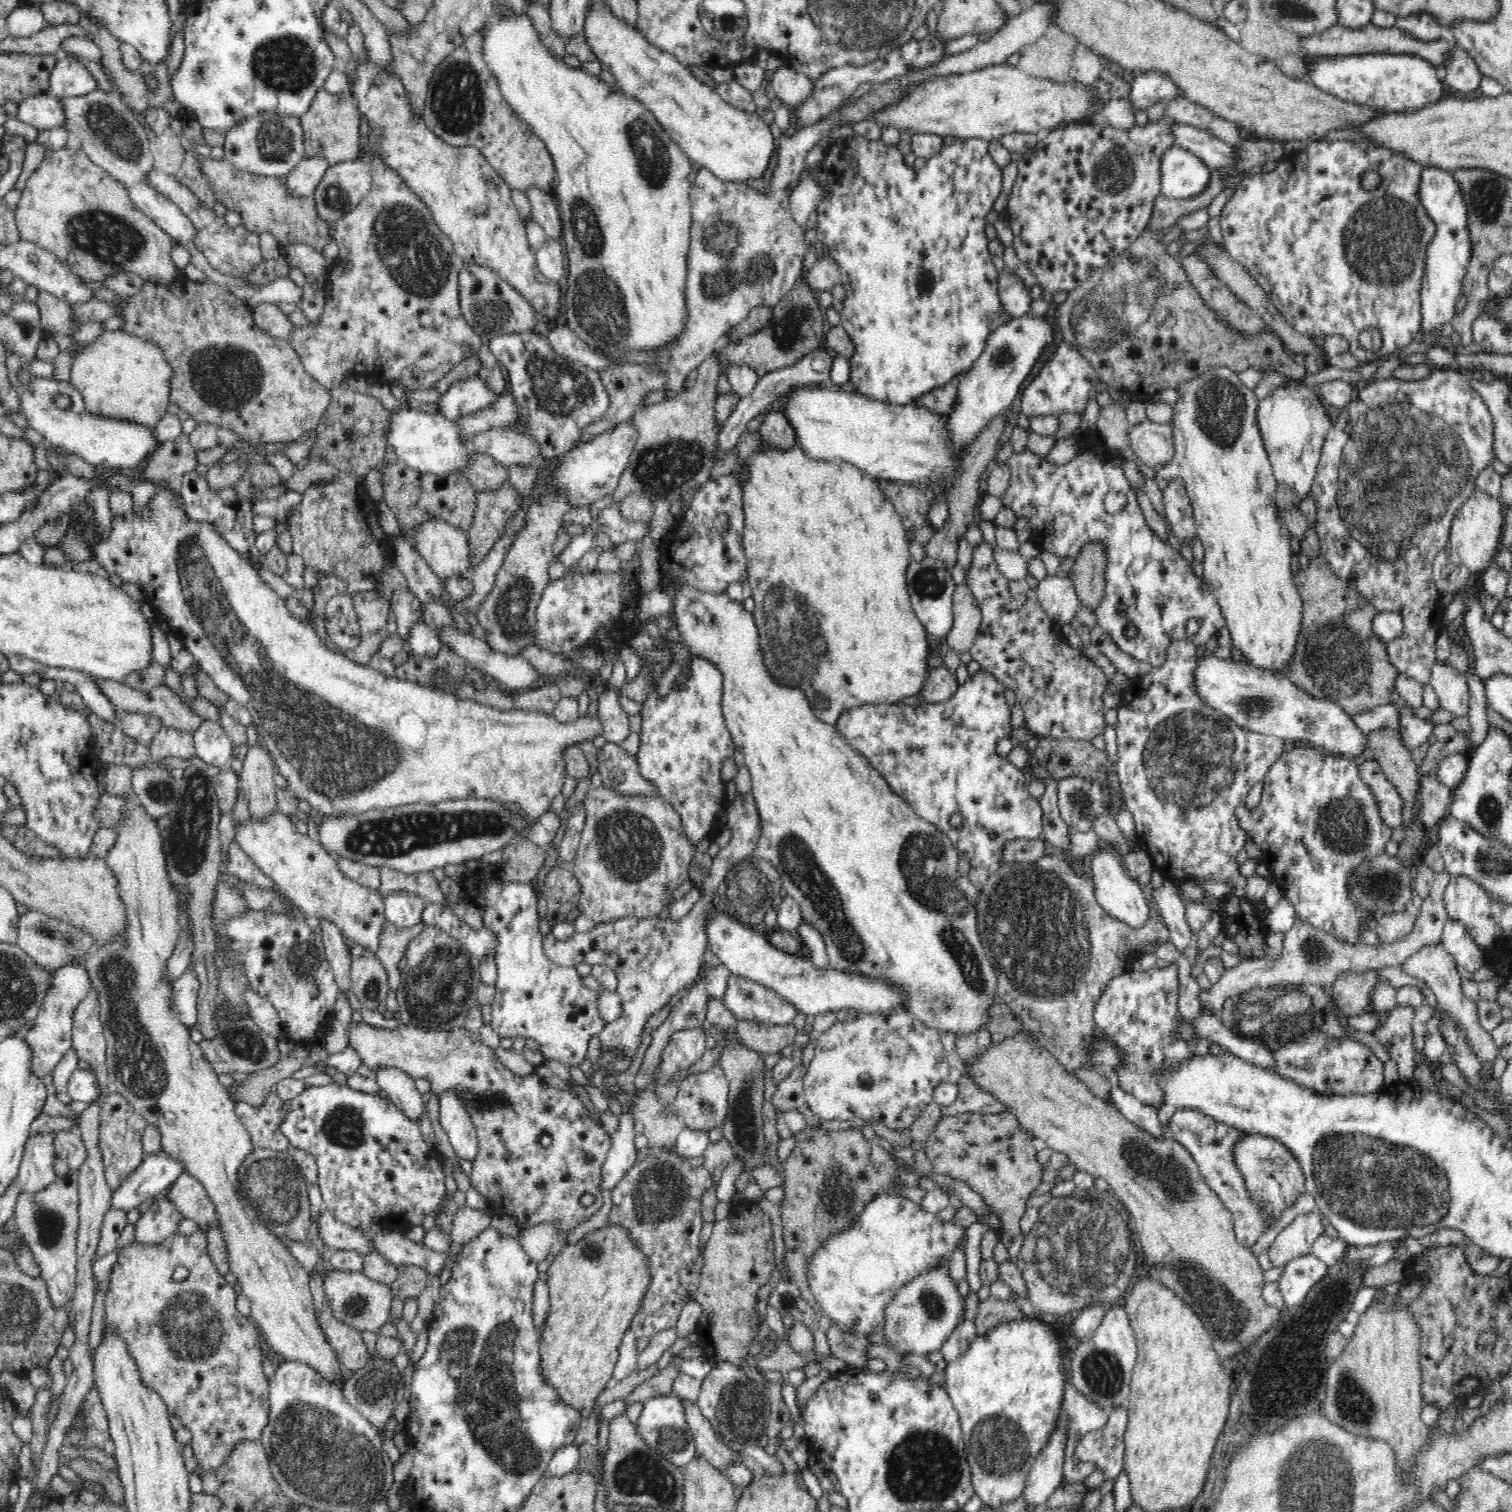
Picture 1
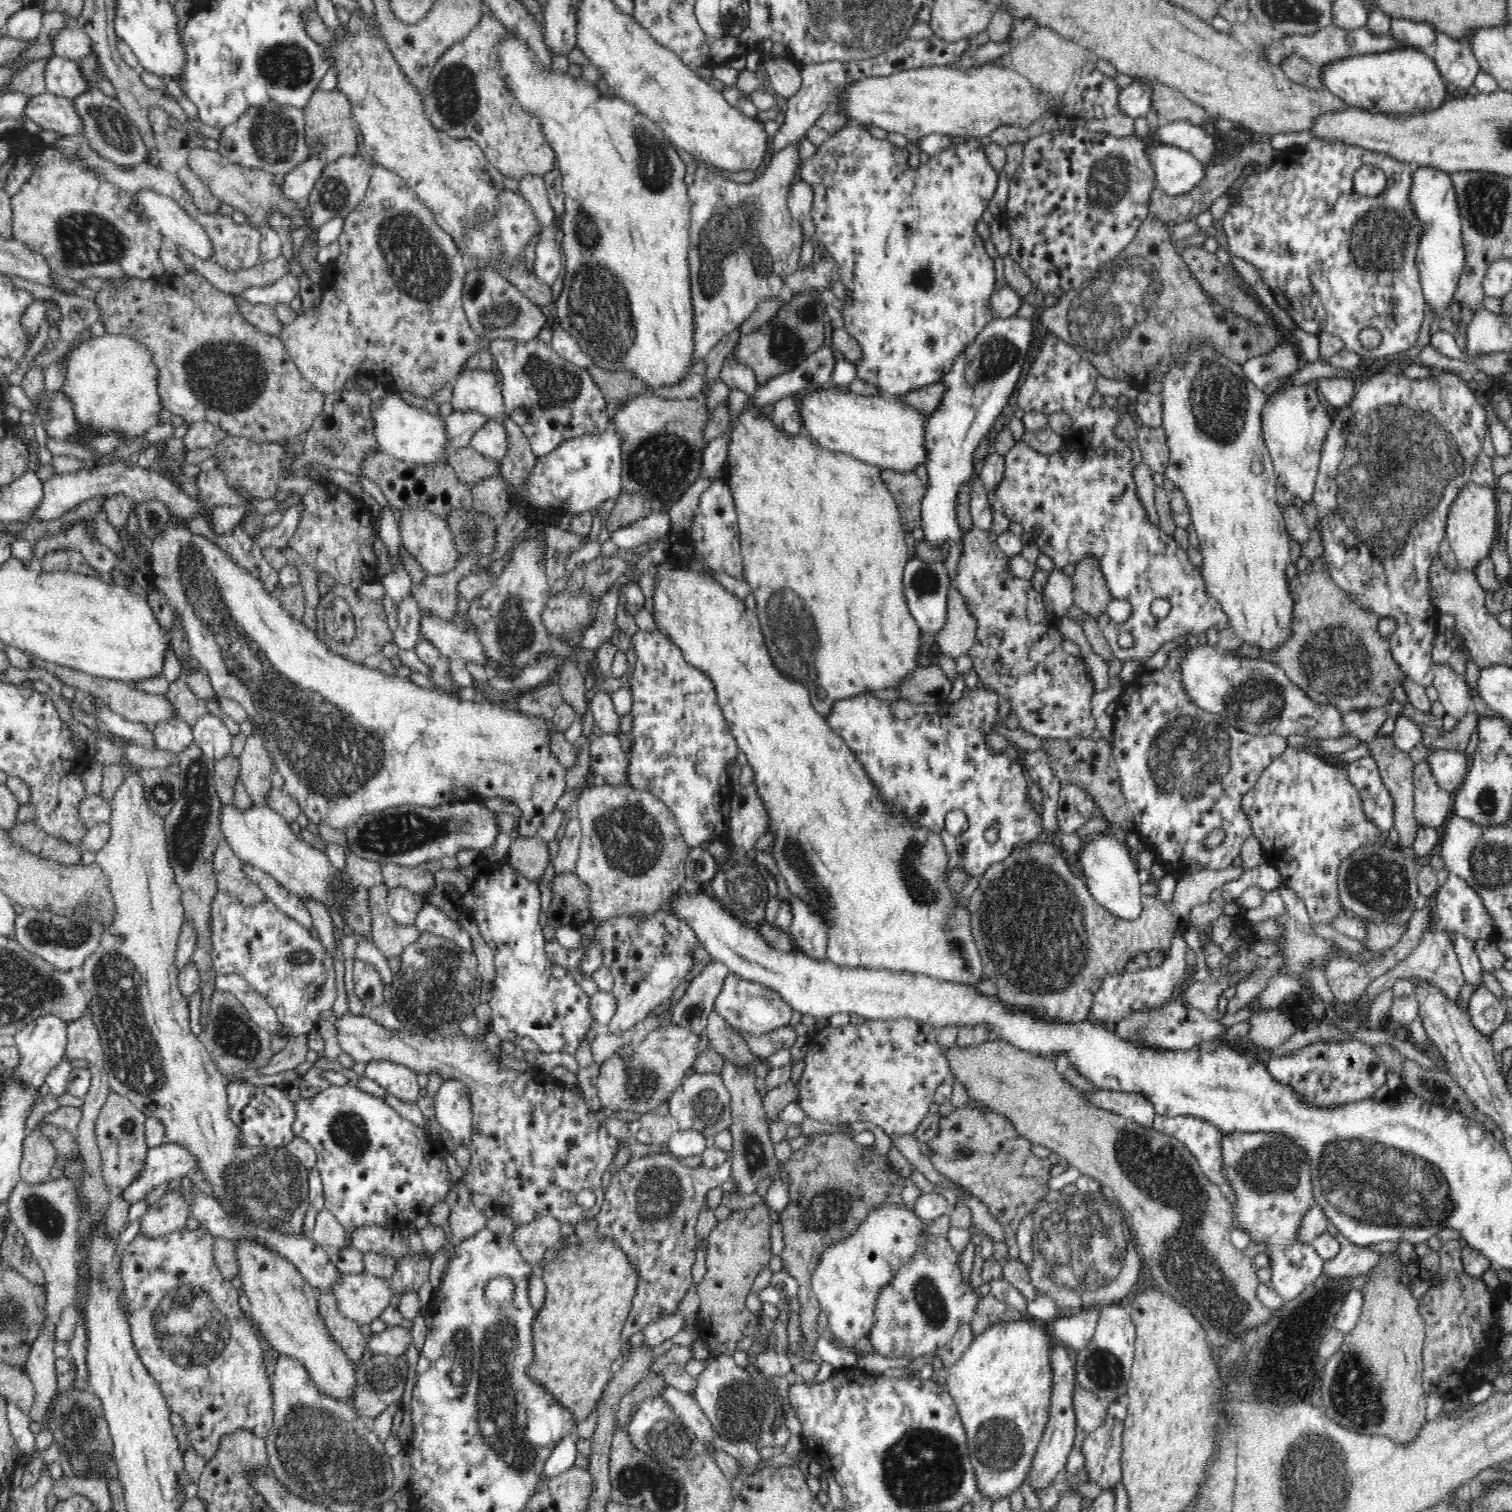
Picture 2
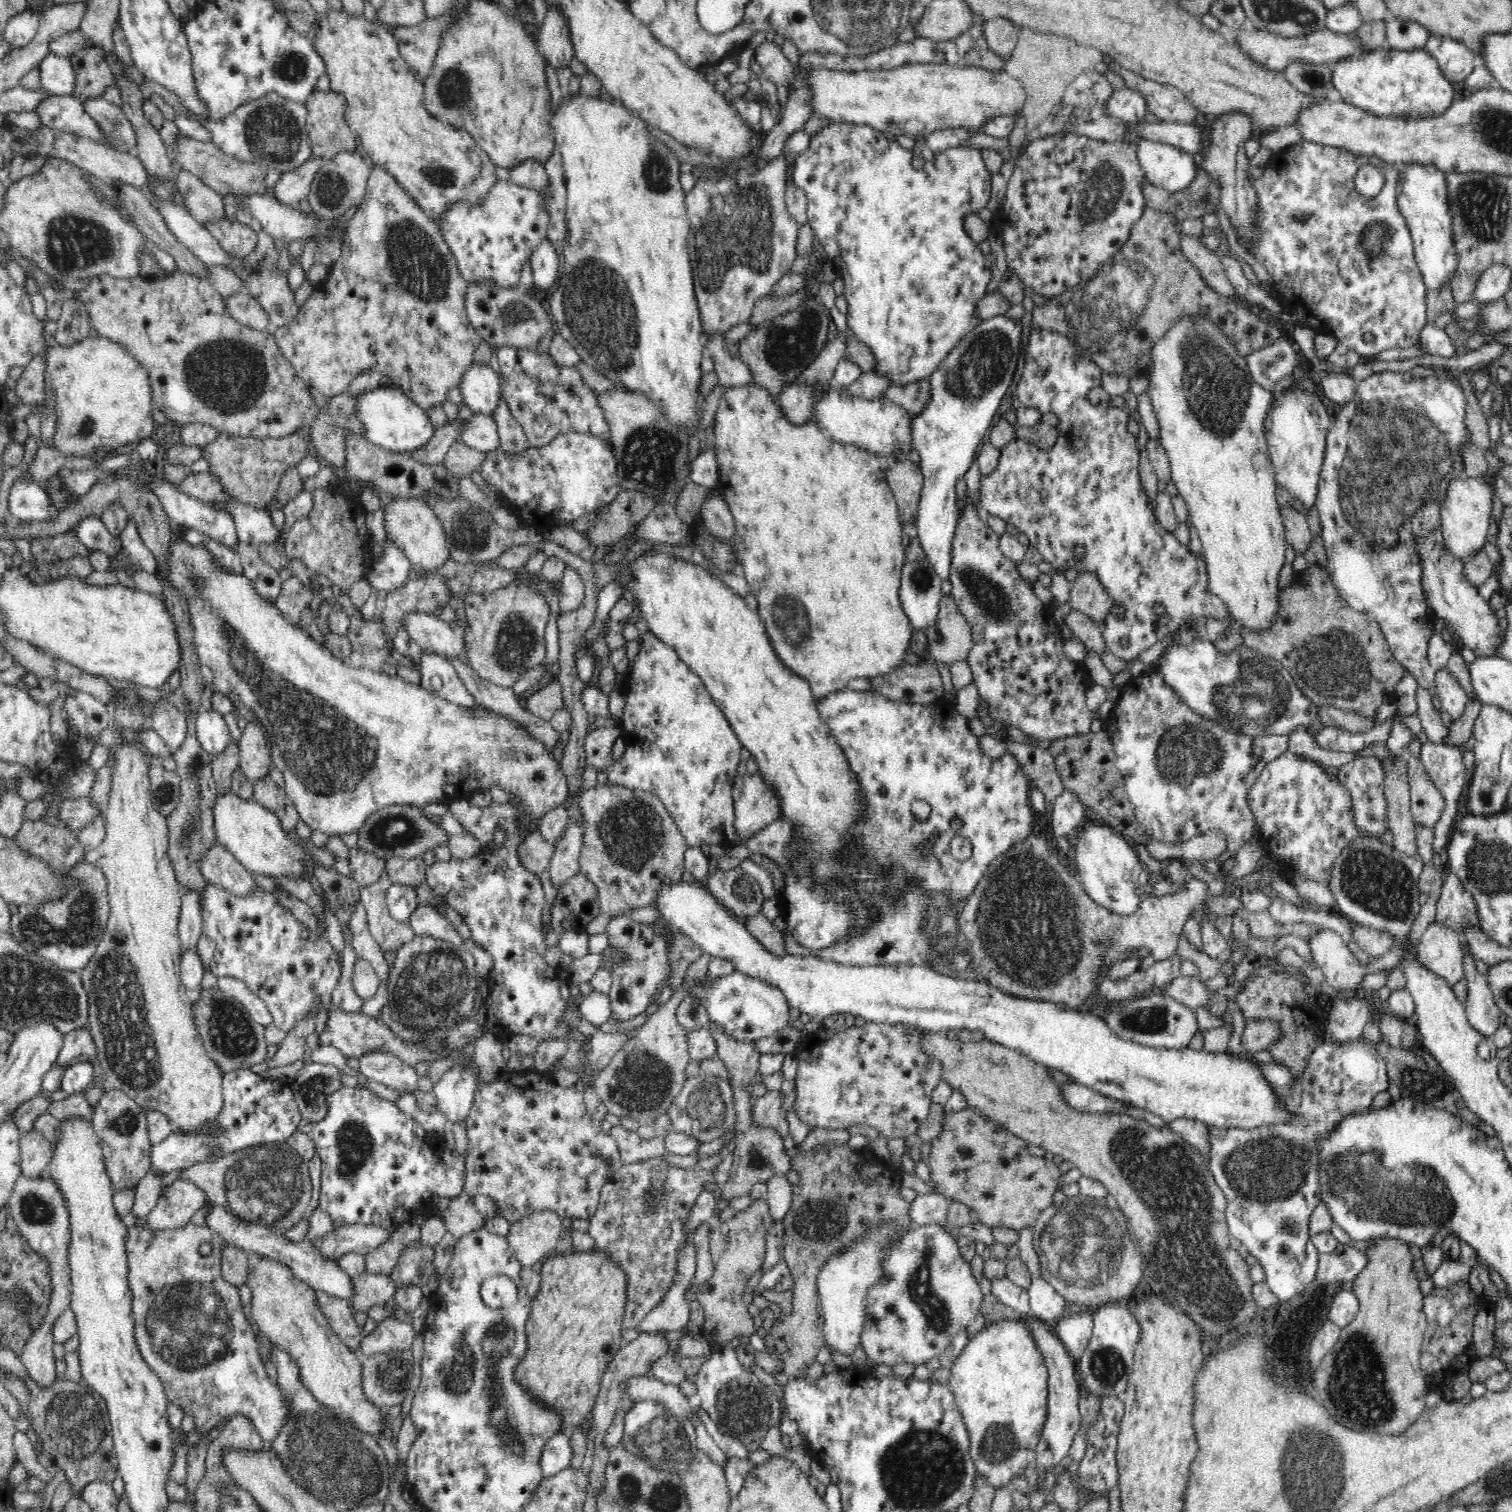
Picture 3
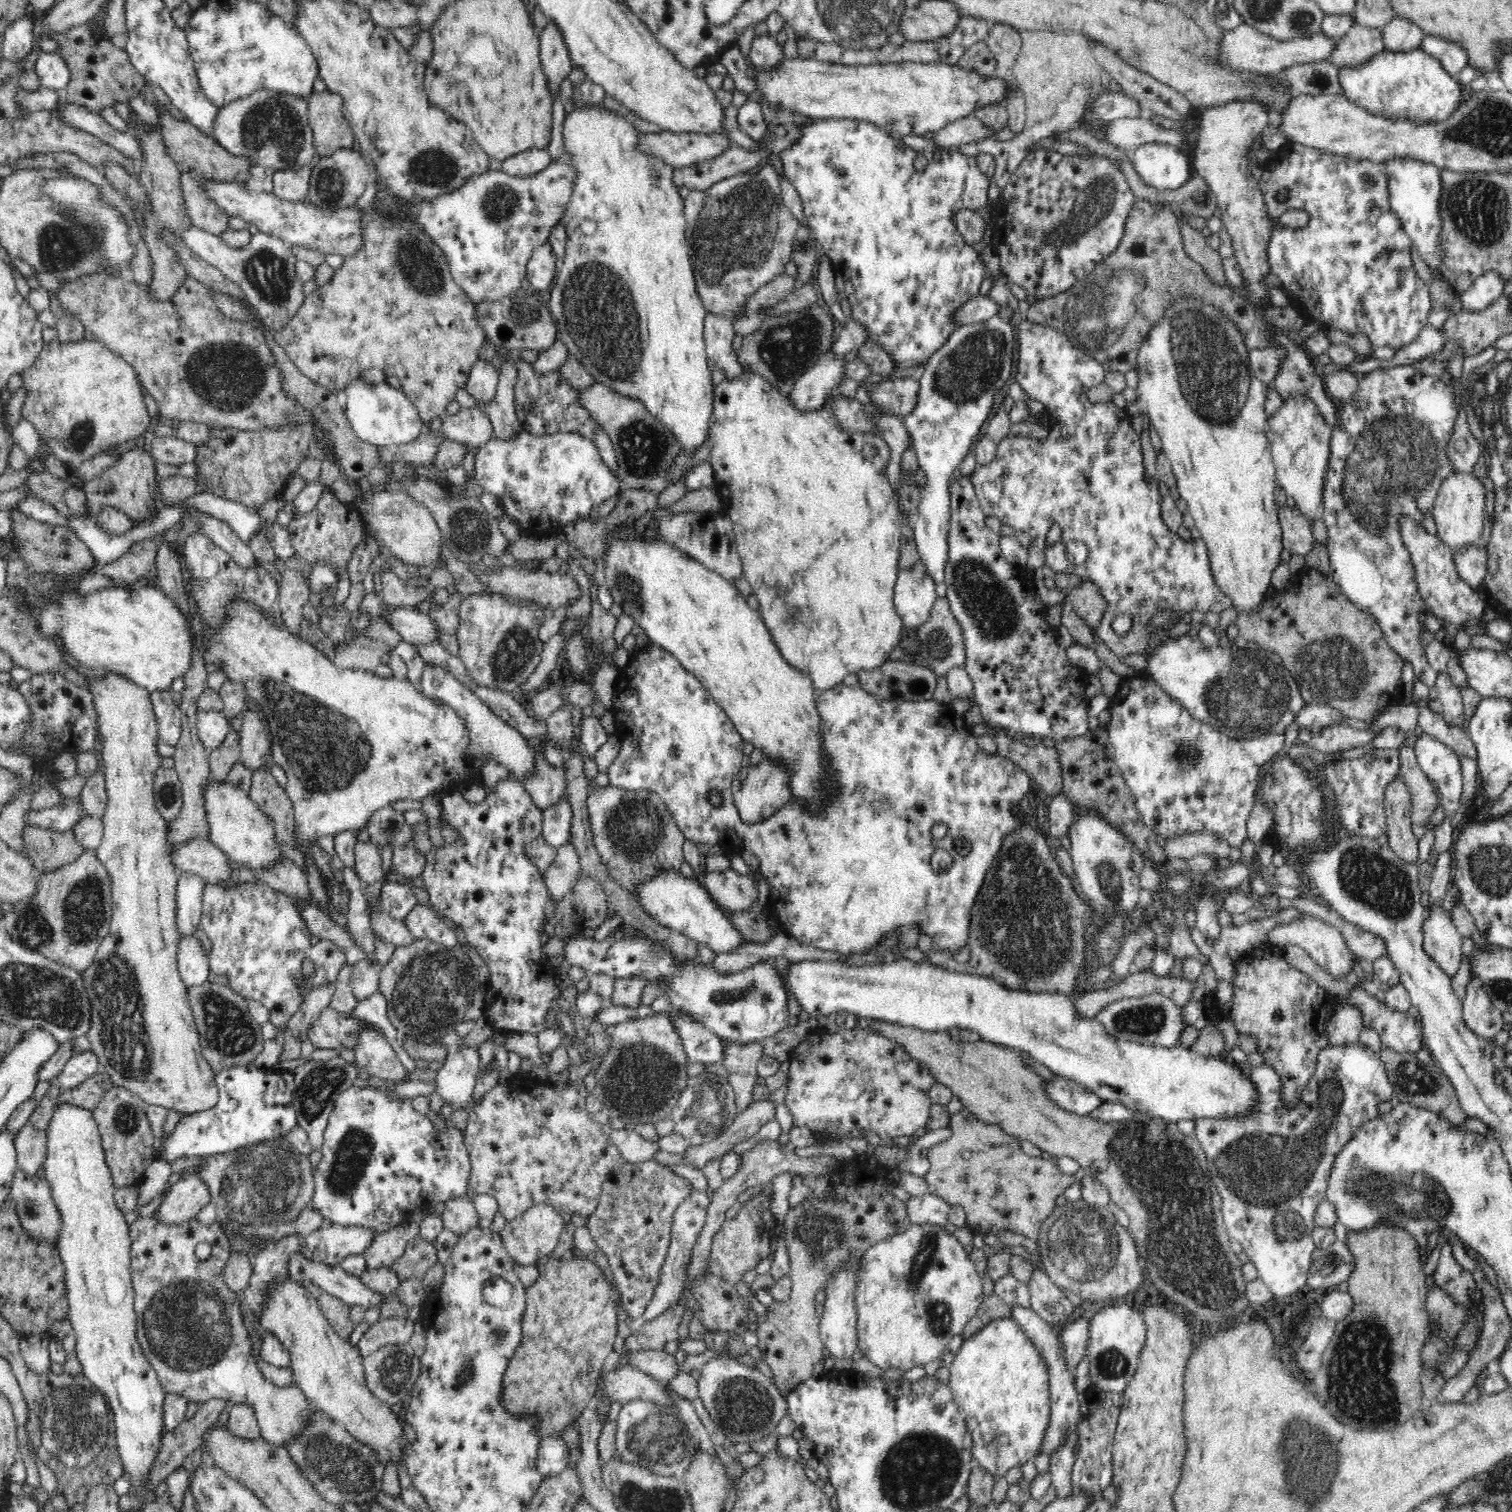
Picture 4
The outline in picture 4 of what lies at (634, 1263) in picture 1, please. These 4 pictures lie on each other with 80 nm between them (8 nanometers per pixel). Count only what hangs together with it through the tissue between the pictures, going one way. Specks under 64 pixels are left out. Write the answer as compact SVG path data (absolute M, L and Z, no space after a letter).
M563 1256L560 1259L544 1259L540 1265L538 1265L539 1278L536 1283L525 1290L526 1295L526 1308L522 1316L521 1324L521 1340L520 1346L516 1348L512 1358L508 1362L508 1366L504 1370L504 1378L502 1378L502 1389L500 1392L500 1403L506 1412L509 1412L510 1416L515 1416L517 1419L530 1419L537 1420L537 1424L534 1425L533 1430L541 1437L560 1437L562 1430L569 1425L576 1422L577 1418L581 1416L581 1412L588 1406L592 1405L592 1398L596 1393L596 1386L598 1386L598 1376L602 1370L602 1364L606 1360L606 1356L613 1351L614 1338L616 1338L616 1332L618 1332L618 1300L619 1290L616 1284L610 1284L604 1276L604 1272L594 1264L590 1259L583 1259L580 1256L576 1258L570 1258Z

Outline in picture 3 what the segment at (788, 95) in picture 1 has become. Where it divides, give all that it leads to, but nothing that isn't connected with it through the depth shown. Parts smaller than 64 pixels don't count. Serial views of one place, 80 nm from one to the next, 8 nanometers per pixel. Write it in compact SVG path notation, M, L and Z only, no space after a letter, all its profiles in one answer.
M768 41L754 50L753 64L759 72L764 72L774 82L777 88L778 103L783 109L787 102L786 96L792 86L792 81L788 81L792 76L792 64L776 43Z

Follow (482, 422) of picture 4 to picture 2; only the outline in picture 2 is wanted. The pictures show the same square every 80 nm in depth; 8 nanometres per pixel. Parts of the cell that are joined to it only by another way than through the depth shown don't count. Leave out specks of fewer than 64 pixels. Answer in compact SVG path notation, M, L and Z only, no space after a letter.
M489 419L472 438L469 446L482 456L494 459L500 463L508 451L508 433L501 422Z

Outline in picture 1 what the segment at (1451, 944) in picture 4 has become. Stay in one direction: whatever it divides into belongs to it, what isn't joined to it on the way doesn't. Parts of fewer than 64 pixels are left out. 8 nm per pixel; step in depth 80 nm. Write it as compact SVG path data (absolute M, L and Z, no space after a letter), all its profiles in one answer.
M1438 942L1433 946L1424 946L1420 948L1420 950L1416 950L1410 958L1406 958L1406 962L1402 962L1400 967L1406 974L1423 980L1432 989L1436 1000L1439 1000L1443 1008L1447 1009L1448 1013L1454 1017L1454 1021L1466 1031L1470 1047L1472 1047L1479 1056L1482 1056L1488 1065L1491 1065L1491 1070L1494 1070L1494 1060L1498 1058L1499 1053L1498 1047L1496 1047L1491 1033L1480 1025L1478 1005L1476 1005L1476 1002L1464 997L1463 990L1461 989L1463 976L1460 975L1460 969L1458 969L1455 958L1445 950L1442 942Z

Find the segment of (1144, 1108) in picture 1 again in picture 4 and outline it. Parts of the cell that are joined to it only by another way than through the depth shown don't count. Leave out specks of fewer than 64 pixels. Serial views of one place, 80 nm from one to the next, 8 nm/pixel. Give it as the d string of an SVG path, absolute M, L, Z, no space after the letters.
M1056 1075L1055 1079L1044 1080L1044 1083L1046 1083L1045 1096L1060 1108L1077 1115L1088 1115L1088 1112L1096 1110L1104 1101L1083 1084L1062 1076Z

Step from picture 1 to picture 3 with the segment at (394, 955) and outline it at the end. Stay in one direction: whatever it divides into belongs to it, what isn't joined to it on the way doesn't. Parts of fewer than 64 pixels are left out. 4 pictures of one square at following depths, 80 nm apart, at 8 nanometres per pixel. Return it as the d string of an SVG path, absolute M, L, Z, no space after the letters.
M381 876L374 884L360 888L359 902L366 909L369 931L383 952L398 951L416 936L412 927L404 927L391 917L385 903L385 892L391 885L390 877Z

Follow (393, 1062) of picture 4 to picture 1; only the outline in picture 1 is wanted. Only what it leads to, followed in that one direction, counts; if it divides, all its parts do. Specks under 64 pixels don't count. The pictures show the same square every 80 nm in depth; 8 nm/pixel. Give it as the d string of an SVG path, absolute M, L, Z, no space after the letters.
M384 1065L373 1070L379 1087L388 1094L390 1100L404 1113L406 1118L418 1123L424 1112L424 1095L414 1085L414 1077L400 1068Z

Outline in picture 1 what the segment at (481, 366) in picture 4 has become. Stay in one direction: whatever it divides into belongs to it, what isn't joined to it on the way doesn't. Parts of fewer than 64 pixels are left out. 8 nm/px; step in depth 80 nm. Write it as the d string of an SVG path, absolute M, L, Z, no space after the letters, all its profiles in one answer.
M479 375L462 379L451 384L448 390L437 400L440 414L454 421L481 408L493 405L499 397Z

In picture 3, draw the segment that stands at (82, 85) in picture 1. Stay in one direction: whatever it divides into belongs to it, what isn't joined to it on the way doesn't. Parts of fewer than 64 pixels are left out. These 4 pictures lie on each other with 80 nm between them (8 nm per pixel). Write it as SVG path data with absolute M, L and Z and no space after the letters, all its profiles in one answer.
M50 53L37 65L43 90L50 95L72 95L74 92L74 67L68 57Z

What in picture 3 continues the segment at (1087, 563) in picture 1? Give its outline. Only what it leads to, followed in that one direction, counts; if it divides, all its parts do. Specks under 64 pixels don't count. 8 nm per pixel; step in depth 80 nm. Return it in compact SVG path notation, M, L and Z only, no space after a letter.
M1079 572L1070 590L1069 602L1073 609L1096 622L1102 621L1113 607L1112 599L1101 586L1100 579L1088 572Z

